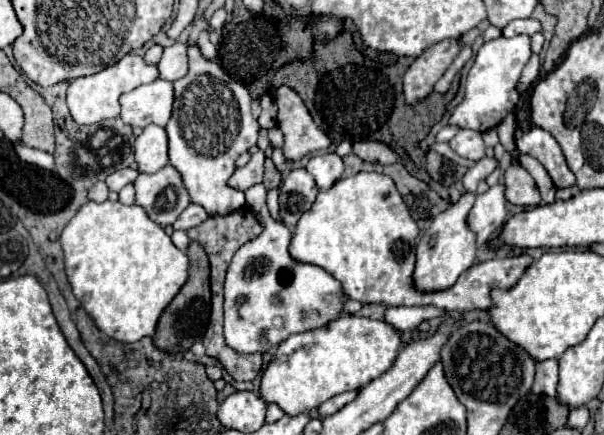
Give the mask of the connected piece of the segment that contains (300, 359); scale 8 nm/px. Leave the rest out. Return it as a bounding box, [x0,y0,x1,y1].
[259,314,401,416]

